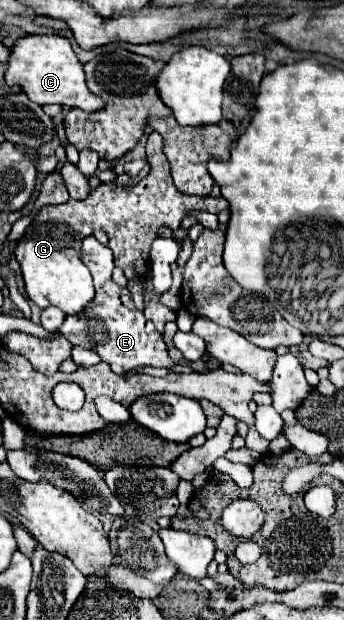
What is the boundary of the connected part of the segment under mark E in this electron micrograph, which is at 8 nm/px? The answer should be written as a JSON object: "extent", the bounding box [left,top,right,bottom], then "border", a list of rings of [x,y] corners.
{"extent":[59,236,175,374],"border":[[[85,236],[81,244],[81,262],[91,270],[97,294],[79,314],[65,316],[65,322],[61,324],[59,332],[73,346],[95,350],[101,356],[101,360],[111,366],[115,374],[125,374],[139,366],[157,366],[157,368],[173,366],[175,362],[167,354],[165,340],[155,330],[153,322],[145,320],[143,312],[135,308],[131,292],[125,286],[119,286],[111,280],[111,272],[113,272],[111,248],[97,242],[95,236]]]}

